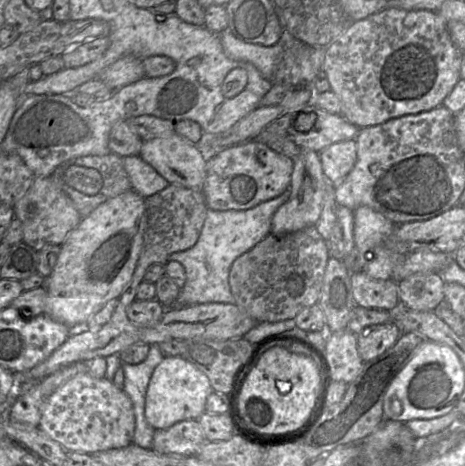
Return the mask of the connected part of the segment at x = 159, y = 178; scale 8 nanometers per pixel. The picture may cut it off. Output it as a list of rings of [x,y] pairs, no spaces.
[[[139,155],[123,158],[132,189],[142,197],[149,197],[165,189],[170,183]]]

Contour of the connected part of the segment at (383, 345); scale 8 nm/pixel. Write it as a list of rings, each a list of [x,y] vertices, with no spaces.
[[[394,322],[372,325],[357,335],[359,355],[364,362],[373,360],[391,348],[402,335]]]

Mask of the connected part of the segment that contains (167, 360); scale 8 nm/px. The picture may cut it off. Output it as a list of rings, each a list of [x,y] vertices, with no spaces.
[[[180,356],[164,357],[150,379],[145,402],[146,421],[155,429],[167,429],[184,420],[199,419],[206,412],[206,401],[214,390],[208,377],[192,363]]]

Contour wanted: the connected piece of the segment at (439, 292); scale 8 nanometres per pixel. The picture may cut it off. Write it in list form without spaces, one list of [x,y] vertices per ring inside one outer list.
[[[415,273],[398,282],[400,303],[415,311],[433,311],[444,300],[444,285],[437,273]]]

